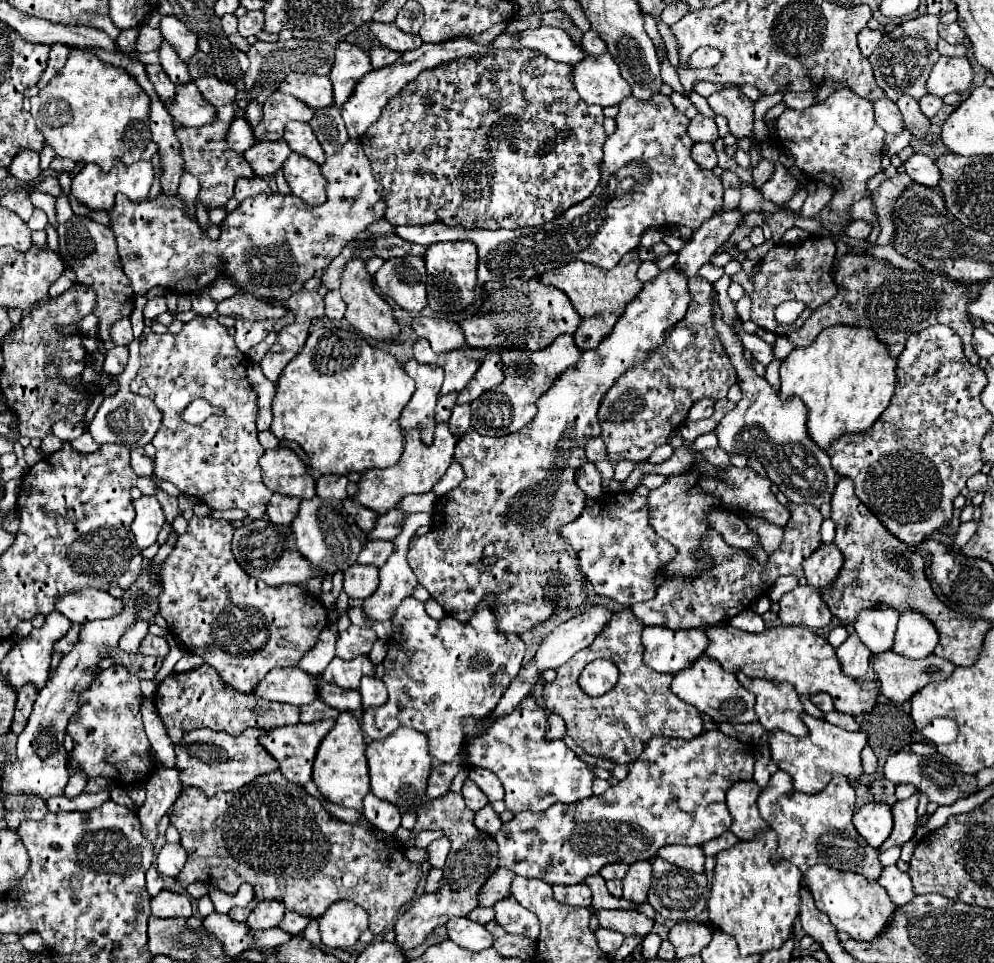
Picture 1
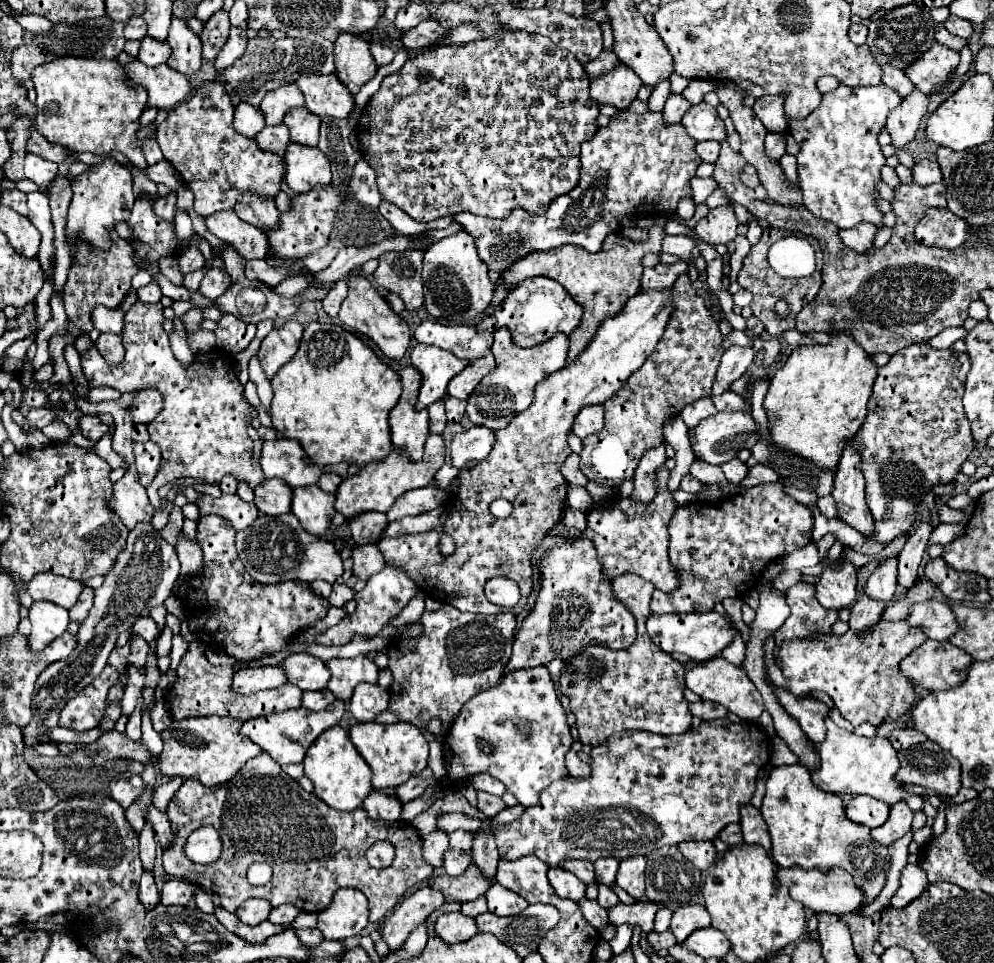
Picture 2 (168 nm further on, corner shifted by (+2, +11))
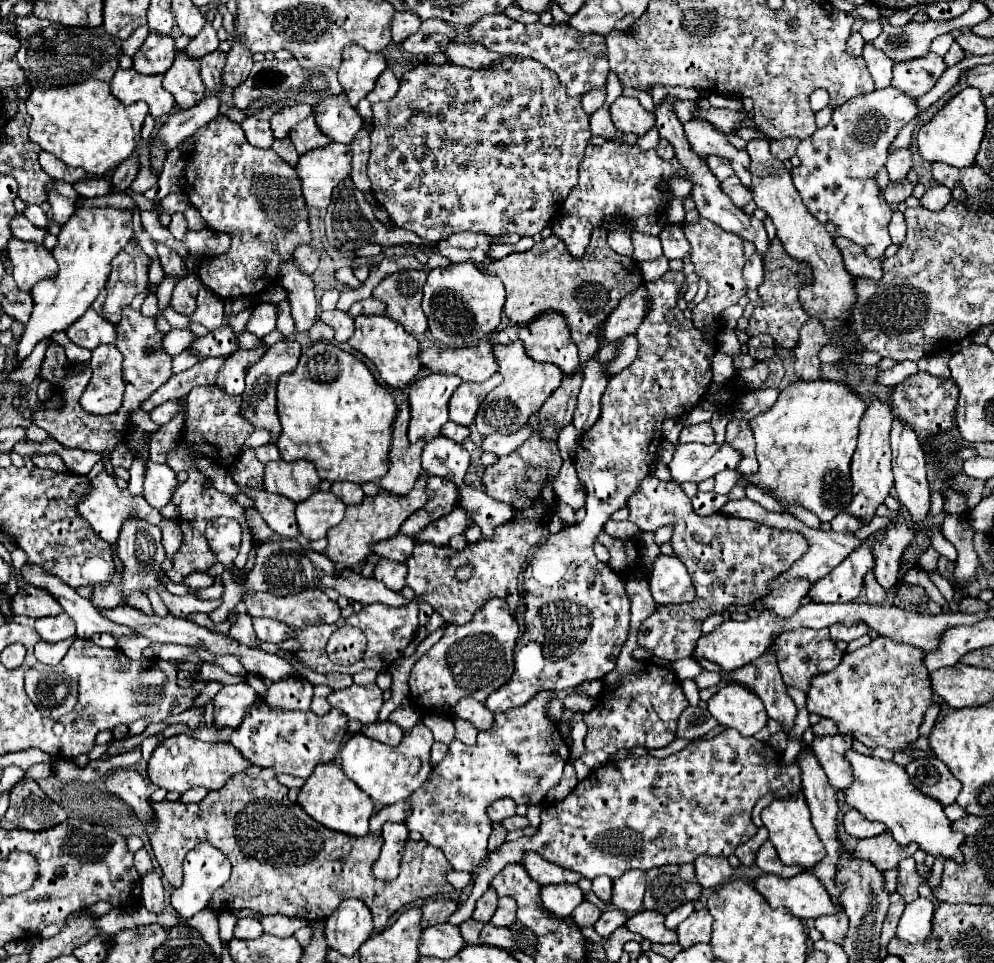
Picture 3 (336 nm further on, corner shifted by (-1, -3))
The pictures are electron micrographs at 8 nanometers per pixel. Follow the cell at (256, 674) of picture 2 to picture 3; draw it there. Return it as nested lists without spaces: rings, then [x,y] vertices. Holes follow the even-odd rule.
[[[232,684],[224,686],[218,696],[214,696],[214,726],[216,728],[236,728],[246,714],[246,708],[258,702],[260,696],[252,692],[252,686]]]

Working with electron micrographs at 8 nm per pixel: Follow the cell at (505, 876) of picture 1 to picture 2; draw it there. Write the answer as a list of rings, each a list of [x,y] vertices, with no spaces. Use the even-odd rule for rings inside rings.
[[[471,862],[469,870],[465,870],[465,874],[455,876],[455,878],[447,876],[447,874],[433,876],[429,880],[429,886],[443,892],[447,896],[447,902],[463,904],[463,902],[471,902],[471,900],[483,896],[493,882],[495,882],[493,878],[485,878],[485,874],[481,874],[477,870],[477,864]]]

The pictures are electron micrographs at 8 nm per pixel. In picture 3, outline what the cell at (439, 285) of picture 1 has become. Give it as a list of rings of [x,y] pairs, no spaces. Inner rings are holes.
[[[472,260],[462,264],[450,264],[446,268],[434,268],[428,272],[424,284],[422,310],[428,318],[432,336],[448,348],[476,346],[488,338],[500,324],[504,306],[504,284],[496,276],[482,272]]]

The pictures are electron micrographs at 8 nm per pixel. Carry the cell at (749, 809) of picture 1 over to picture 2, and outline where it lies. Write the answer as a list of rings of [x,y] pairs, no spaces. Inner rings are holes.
[[[749,804],[749,806],[741,806],[741,830],[743,830],[743,838],[749,844],[761,844],[765,850],[771,850],[771,838],[767,832],[767,824],[761,816],[761,812]]]

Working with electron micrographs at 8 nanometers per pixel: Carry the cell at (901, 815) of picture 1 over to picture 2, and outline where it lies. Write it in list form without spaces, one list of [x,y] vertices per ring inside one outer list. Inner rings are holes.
[[[897,802],[891,806],[889,820],[881,828],[871,830],[871,836],[879,844],[889,846],[893,840],[901,838],[911,828],[911,822],[913,822],[913,810],[907,806],[907,802]]]

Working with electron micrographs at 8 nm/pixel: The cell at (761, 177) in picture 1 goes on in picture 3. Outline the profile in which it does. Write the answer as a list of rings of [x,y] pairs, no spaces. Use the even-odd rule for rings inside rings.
[[[784,138],[784,140],[772,140],[770,142],[770,152],[778,158],[778,160],[788,160],[796,154],[796,146],[798,146],[798,138]]]

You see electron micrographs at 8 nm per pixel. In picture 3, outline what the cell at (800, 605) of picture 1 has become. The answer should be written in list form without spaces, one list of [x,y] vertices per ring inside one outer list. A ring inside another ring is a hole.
[[[798,628],[794,632],[784,632],[780,636],[780,640],[776,640],[776,644],[774,644],[774,654],[776,654],[778,668],[780,668],[784,684],[794,686],[802,692],[808,692],[812,676],[834,670],[844,656],[840,650],[836,650],[836,646],[830,640],[830,634],[828,634],[826,628],[824,630],[808,630],[808,628],[800,630]]]

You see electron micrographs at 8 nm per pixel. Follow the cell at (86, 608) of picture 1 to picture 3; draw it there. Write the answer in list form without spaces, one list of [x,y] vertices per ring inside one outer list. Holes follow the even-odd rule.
[[[36,586],[20,588],[12,596],[12,614],[14,616],[24,614],[30,618],[44,618],[44,616],[56,616],[60,612],[62,612],[62,606],[54,600],[54,596]]]

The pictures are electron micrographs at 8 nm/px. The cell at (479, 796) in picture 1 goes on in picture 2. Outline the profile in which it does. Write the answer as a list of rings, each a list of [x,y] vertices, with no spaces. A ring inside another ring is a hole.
[[[477,792],[477,808],[487,818],[493,818],[493,816],[497,816],[499,810],[505,808],[505,804],[503,804],[503,800],[499,796],[491,796],[491,794],[485,794],[485,792]]]

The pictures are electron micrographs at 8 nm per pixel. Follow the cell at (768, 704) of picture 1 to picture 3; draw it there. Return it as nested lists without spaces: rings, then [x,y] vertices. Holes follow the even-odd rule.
[[[838,734],[838,736],[820,736],[814,738],[812,750],[824,768],[828,782],[838,792],[852,784],[852,766],[844,760],[844,752],[852,748],[854,736],[852,734]]]

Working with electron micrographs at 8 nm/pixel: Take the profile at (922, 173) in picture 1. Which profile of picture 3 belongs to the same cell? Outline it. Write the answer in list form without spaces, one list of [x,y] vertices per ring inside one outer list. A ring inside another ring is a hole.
[[[936,184],[936,186],[932,186],[932,188],[928,188],[928,190],[926,190],[926,194],[922,196],[920,204],[922,204],[924,208],[932,210],[932,212],[940,212],[940,210],[950,202],[950,200],[952,200],[950,190],[948,190],[946,186]]]

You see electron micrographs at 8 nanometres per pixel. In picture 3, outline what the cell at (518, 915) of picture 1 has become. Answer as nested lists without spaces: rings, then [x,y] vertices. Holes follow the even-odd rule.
[[[500,898],[498,910],[490,920],[494,926],[510,926],[516,922],[516,900],[514,898]]]

